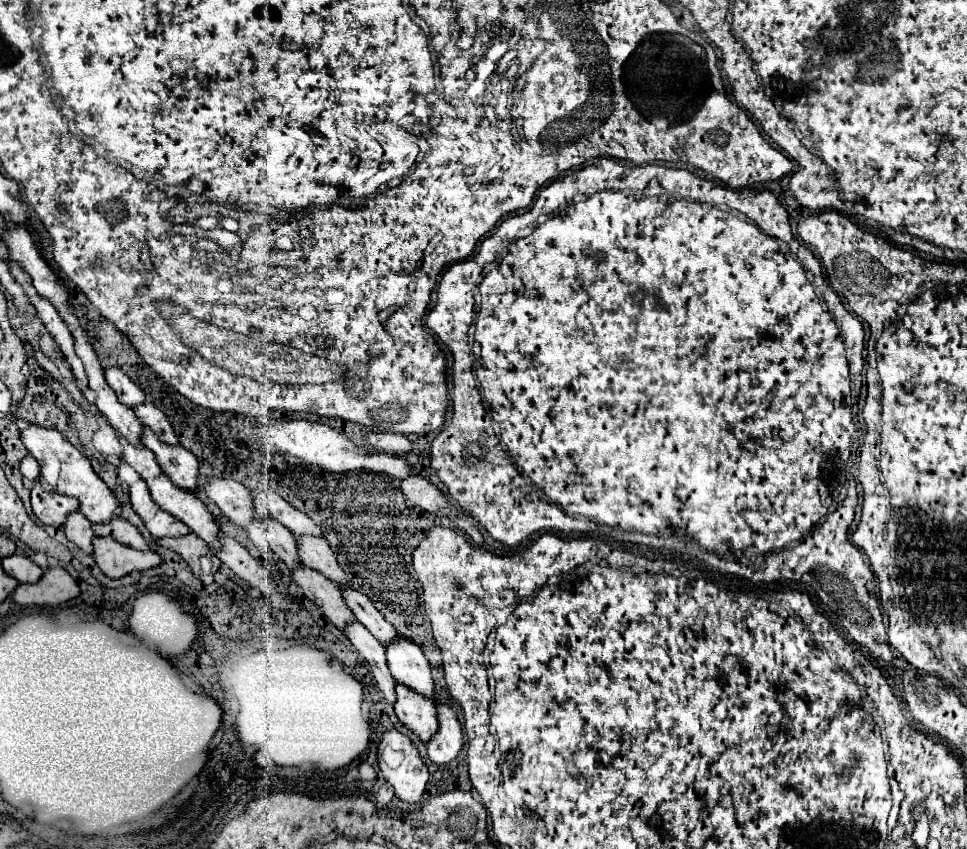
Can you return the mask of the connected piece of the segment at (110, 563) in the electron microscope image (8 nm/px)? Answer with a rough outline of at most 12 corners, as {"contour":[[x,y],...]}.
{"contour":[[110,536],[94,538],[94,562],[108,578],[160,564]]}

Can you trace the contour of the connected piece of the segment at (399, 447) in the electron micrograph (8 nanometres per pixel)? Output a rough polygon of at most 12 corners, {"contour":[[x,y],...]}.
{"contour":[[374,432],[366,440],[380,452],[408,454],[412,444],[394,432]]}

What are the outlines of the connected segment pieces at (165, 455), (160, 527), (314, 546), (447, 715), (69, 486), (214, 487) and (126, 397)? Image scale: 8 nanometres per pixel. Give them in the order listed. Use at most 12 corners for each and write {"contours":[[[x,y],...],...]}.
{"contours":[[[144,428],[144,446],[176,488],[198,490],[198,460],[190,450],[160,444]],[[144,480],[130,486],[130,504],[154,540],[190,528],[152,500]],[[296,538],[304,564],[340,588],[350,586],[326,538]],[[440,704],[440,730],[428,742],[428,756],[448,764],[460,754],[464,732],[456,712]],[[20,430],[40,480],[76,498],[90,522],[120,504],[90,460],[58,430]],[[206,480],[210,500],[244,528],[256,518],[252,494],[240,482]],[[118,368],[106,370],[106,382],[130,408],[146,402],[144,392]]]}

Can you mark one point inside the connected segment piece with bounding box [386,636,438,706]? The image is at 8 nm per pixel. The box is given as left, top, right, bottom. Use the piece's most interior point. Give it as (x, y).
(406, 661)

